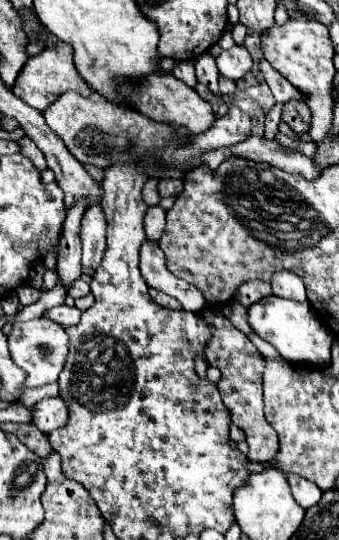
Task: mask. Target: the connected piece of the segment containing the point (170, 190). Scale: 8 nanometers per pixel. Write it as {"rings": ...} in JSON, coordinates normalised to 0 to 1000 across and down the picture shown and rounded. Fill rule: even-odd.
{"rings":[[[487,330],[469,337],[469,359],[487,363],[522,363],[540,352],[540,333],[534,330]]]}

